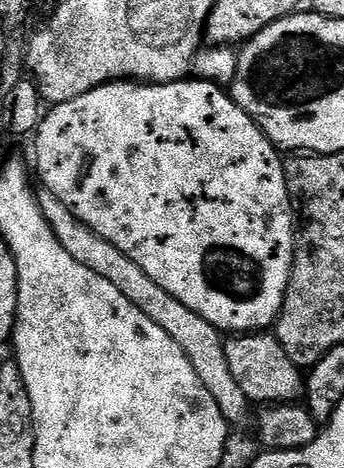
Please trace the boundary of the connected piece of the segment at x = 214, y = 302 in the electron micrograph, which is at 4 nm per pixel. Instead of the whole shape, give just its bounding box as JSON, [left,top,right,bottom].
[33,79,297,335]

